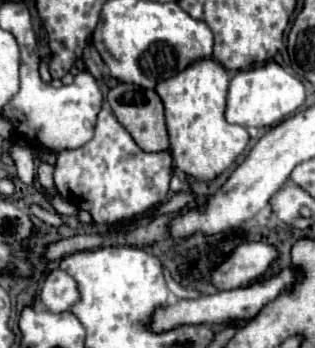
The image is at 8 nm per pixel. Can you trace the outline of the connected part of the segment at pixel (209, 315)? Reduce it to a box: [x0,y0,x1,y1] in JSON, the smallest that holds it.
[154,268,298,328]

